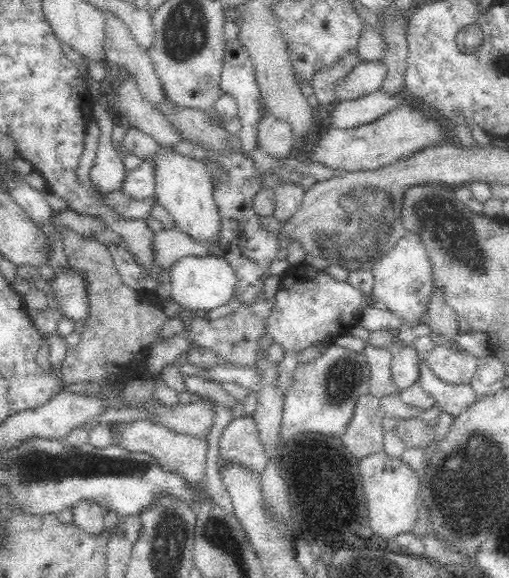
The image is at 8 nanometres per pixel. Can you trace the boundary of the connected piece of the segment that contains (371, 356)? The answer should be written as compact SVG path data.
M371 344L364 347L364 354L370 369L369 389L375 397L387 397L399 393L392 376L392 353L389 348L379 348Z

